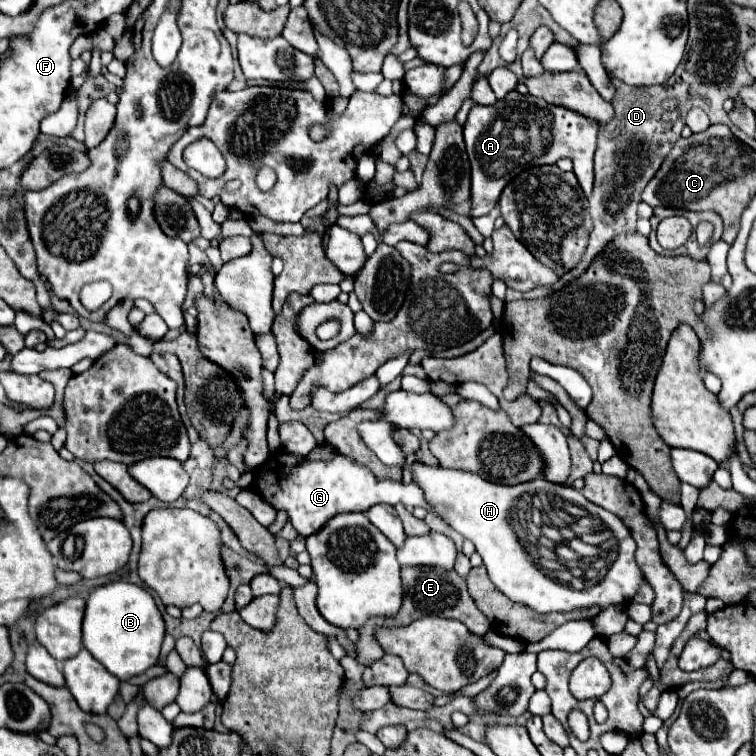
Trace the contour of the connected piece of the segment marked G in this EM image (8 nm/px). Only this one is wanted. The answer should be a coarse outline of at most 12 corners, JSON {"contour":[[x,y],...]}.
{"contour":[[270,453],[252,489],[300,537],[376,503],[428,509],[340,453]]}

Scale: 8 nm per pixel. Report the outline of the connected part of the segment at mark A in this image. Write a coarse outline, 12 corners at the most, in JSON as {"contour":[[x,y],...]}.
{"contour":[[518,91],[472,107],[474,219],[516,165],[574,163],[590,197],[598,123]]}

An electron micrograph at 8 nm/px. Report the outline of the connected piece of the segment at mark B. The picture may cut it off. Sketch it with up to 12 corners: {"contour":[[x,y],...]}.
{"contour":[[128,581],[86,599],[82,643],[126,681],[158,663],[166,627]]}

